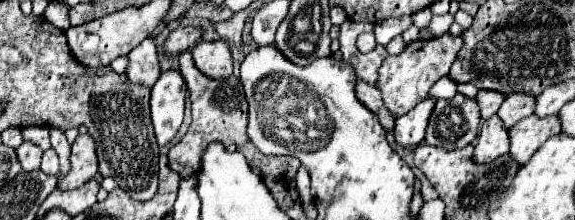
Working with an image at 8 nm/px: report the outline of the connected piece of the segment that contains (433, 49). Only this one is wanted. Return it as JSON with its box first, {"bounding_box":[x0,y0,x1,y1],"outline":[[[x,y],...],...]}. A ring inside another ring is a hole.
{"bounding_box":[378,33,462,117],"outline":[[[450,33],[438,37],[438,39],[418,39],[410,45],[406,45],[404,53],[392,57],[388,55],[382,63],[380,69],[380,77],[378,77],[378,89],[382,91],[382,101],[386,105],[386,109],[392,113],[392,117],[400,117],[404,113],[408,113],[410,109],[414,109],[422,97],[428,95],[430,87],[442,79],[444,75],[448,75],[458,49],[462,49],[462,37],[454,37]]]}

